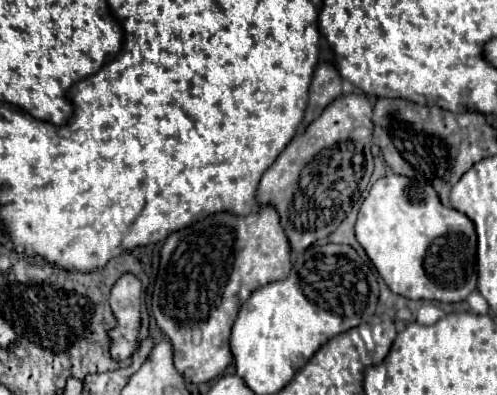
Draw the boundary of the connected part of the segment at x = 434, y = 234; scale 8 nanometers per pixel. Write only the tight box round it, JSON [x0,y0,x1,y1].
[355,175,477,303]

